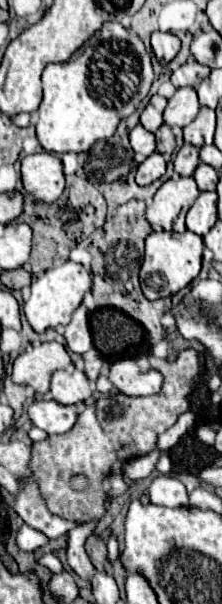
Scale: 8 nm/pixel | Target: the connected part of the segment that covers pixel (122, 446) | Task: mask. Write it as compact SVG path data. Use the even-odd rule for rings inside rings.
M183 351L173 363L167 359L151 357L151 367L163 371L163 391L151 397L127 399L127 395L103 397L95 405L87 407L77 415L77 423L73 429L61 435L49 435L45 441L33 443L29 471L39 483L41 495L47 501L47 509L53 515L63 519L79 519L85 523L87 519L101 519L107 511L107 503L103 503L103 479L111 473L111 465L121 459L133 459L137 455L145 455L155 449L157 437L167 431L181 413L187 411L185 397L195 387L195 377L199 375L199 357L197 351ZM85 475L89 485L83 491L75 491L71 487L71 477Z

